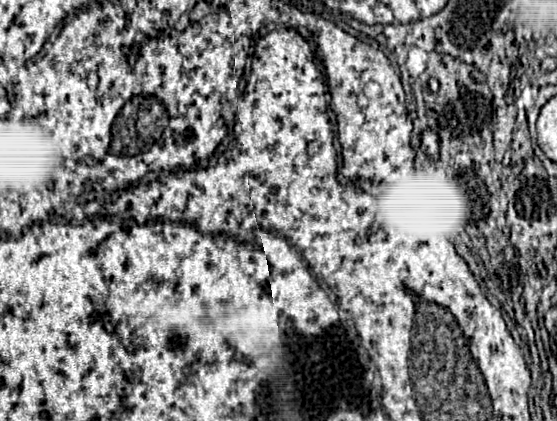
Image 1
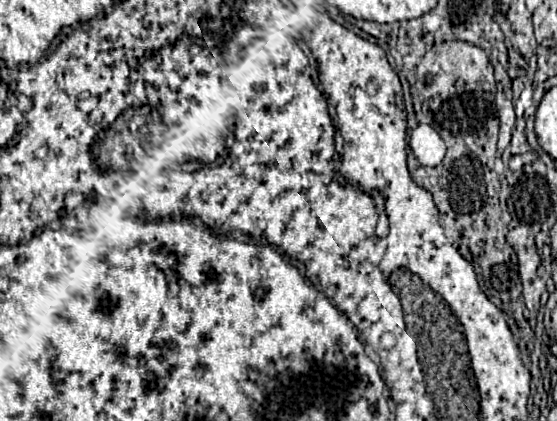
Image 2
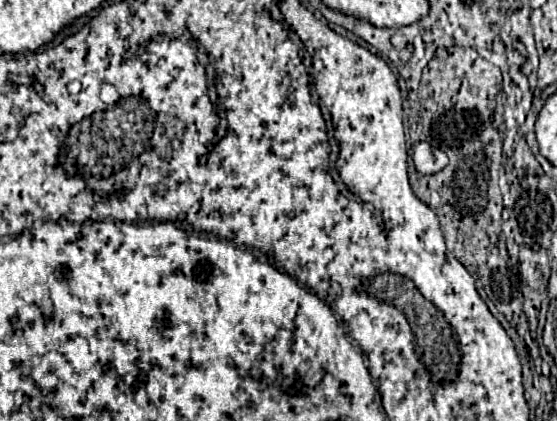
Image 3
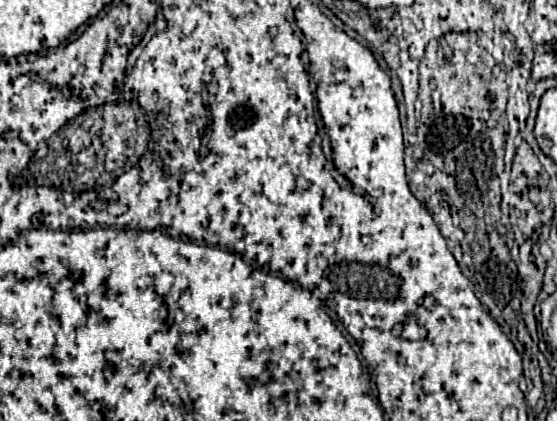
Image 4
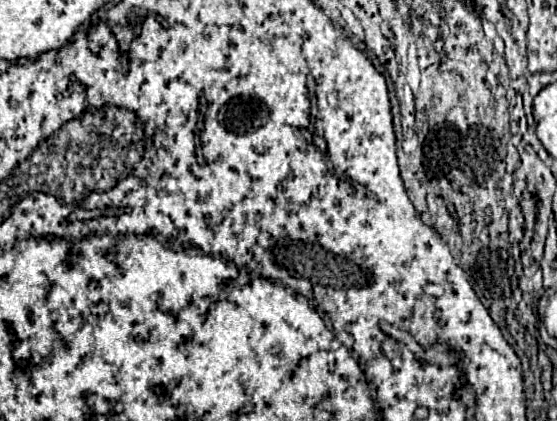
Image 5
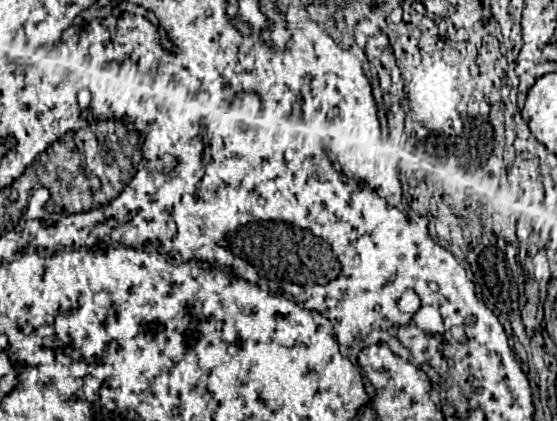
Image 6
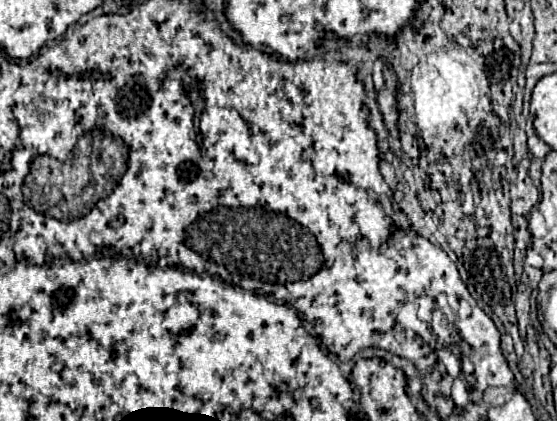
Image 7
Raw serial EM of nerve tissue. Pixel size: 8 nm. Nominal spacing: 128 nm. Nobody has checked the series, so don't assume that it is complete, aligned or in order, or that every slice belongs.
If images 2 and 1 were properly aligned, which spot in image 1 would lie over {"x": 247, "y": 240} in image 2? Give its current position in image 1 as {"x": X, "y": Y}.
{"x": 238, "y": 248}

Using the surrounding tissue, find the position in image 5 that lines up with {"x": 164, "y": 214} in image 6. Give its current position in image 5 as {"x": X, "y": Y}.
{"x": 158, "y": 212}

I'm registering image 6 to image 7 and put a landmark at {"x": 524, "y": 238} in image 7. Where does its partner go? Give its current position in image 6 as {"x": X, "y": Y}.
{"x": 530, "y": 240}

